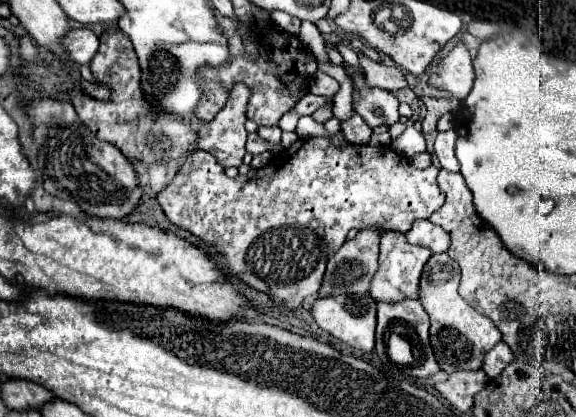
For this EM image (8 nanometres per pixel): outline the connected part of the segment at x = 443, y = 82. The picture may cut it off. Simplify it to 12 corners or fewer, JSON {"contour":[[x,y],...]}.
{"contour":[[458,43],[430,77],[464,99],[474,83],[472,59]]}

